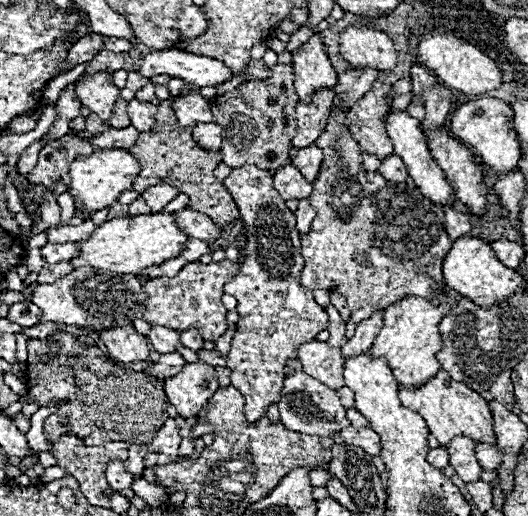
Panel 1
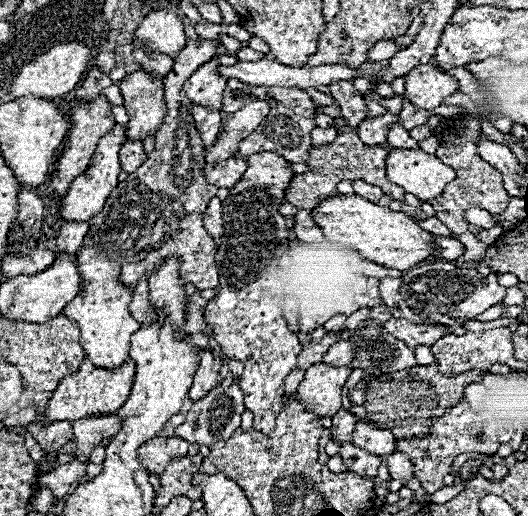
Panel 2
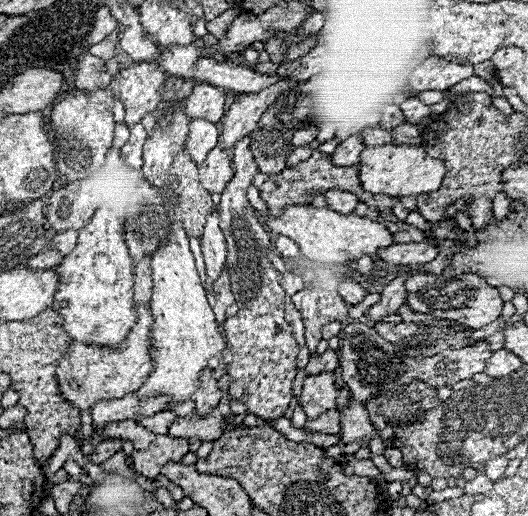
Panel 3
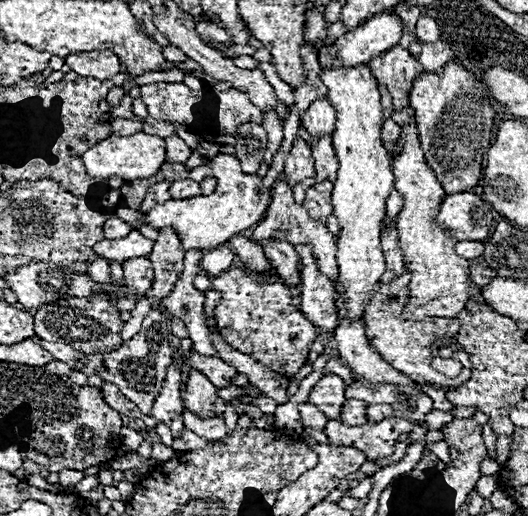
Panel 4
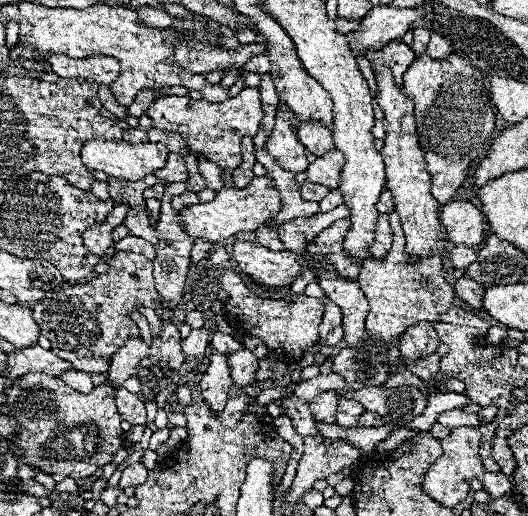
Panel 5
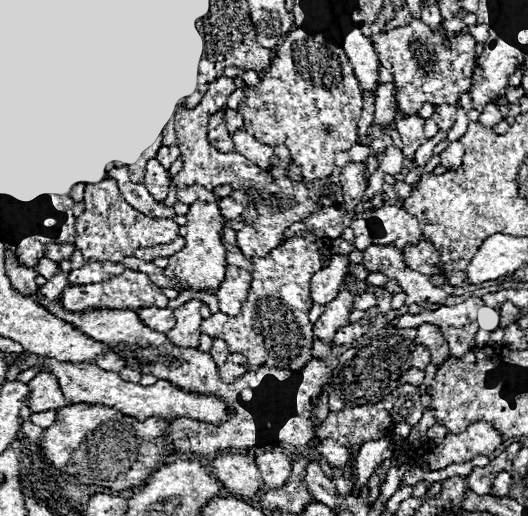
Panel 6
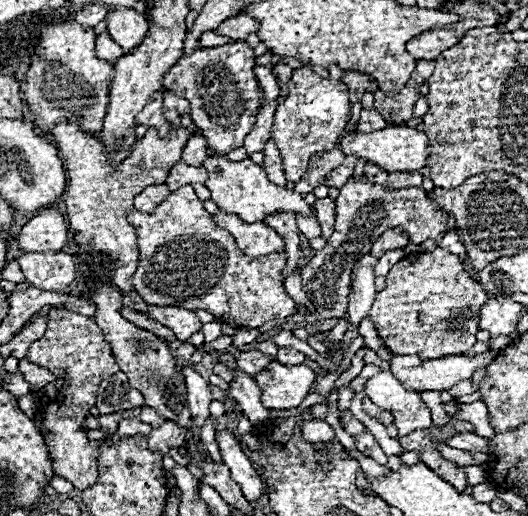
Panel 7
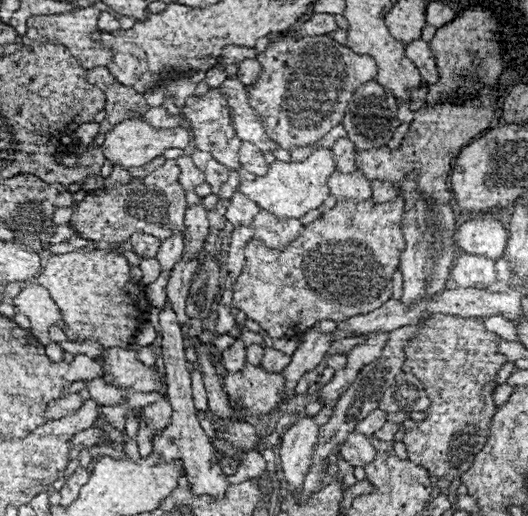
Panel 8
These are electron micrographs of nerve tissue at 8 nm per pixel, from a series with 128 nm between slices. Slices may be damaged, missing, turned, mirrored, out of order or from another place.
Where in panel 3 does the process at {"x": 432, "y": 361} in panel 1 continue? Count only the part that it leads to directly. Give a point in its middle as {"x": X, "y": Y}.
{"x": 95, "y": 275}

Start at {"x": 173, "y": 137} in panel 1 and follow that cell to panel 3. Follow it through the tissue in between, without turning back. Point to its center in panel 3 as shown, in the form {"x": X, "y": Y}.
{"x": 297, "y": 186}

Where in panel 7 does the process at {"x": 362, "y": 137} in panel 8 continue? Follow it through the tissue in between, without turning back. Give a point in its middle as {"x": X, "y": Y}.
{"x": 151, "y": 117}

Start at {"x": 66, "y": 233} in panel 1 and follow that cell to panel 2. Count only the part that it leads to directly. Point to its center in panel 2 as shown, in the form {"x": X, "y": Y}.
{"x": 432, "y": 225}

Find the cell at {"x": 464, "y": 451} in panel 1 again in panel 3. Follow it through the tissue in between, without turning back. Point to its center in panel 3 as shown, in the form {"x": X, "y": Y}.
{"x": 118, "y": 411}

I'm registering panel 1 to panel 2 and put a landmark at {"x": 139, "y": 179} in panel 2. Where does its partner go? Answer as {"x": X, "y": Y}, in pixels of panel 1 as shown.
{"x": 383, "y": 183}

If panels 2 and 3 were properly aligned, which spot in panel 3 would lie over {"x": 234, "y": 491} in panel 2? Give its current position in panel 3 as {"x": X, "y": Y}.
{"x": 232, "y": 485}

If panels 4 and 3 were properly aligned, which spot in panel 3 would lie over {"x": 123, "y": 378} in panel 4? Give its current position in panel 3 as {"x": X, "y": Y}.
{"x": 390, "y": 382}

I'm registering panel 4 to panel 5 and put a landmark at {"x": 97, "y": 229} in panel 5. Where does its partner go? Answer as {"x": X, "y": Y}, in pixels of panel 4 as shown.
{"x": 98, "y": 228}

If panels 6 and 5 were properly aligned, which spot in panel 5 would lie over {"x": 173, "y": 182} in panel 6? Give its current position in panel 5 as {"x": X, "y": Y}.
{"x": 180, "y": 191}

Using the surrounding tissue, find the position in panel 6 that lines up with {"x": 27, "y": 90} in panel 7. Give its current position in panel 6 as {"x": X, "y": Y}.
{"x": 100, "y": 489}

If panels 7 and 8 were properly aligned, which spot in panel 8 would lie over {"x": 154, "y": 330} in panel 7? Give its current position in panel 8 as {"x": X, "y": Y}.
{"x": 368, "y": 336}

